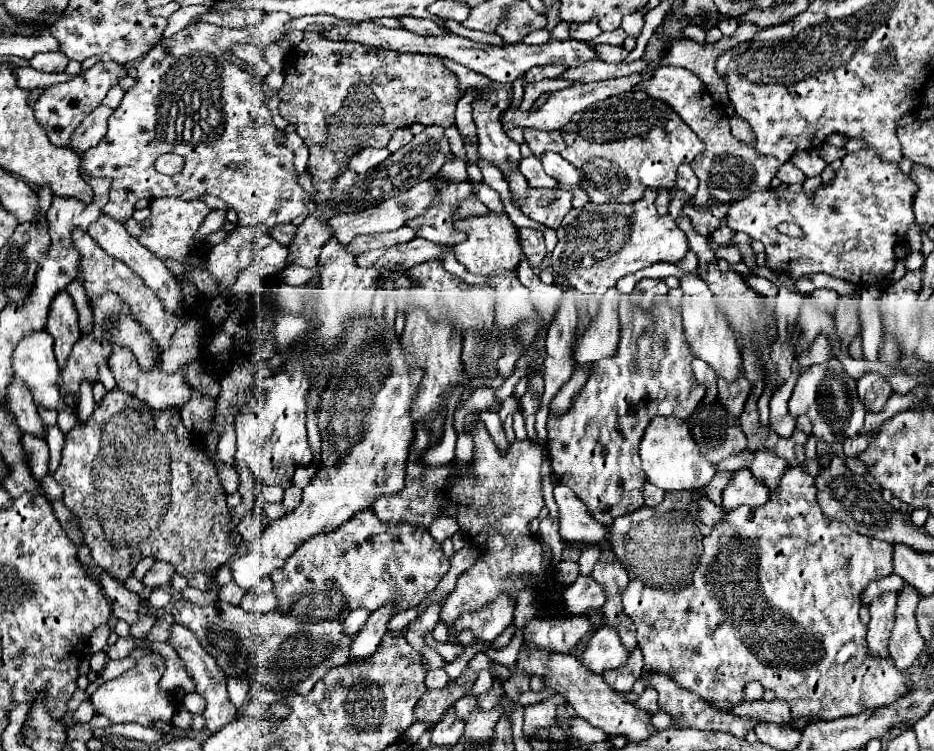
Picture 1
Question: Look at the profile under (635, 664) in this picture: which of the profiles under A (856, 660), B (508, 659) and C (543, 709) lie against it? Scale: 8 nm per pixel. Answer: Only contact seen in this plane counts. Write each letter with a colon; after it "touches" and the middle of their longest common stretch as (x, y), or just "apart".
A: touches (642, 657)
B: apart
C: apart

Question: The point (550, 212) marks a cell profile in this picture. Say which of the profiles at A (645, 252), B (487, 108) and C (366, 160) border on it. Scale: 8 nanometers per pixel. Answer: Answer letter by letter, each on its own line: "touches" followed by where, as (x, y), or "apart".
A: touches (563, 219)
B: touches (526, 198)
C: apart

